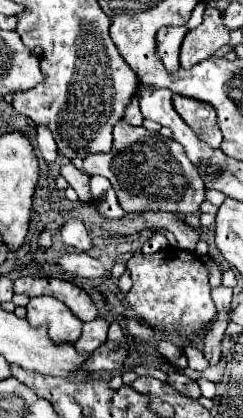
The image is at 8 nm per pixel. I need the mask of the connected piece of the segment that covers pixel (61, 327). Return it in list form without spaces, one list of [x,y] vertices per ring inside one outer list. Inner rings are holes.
[[[38,296],[30,298],[26,310],[28,310],[26,320],[32,326],[40,326],[44,322],[48,324],[48,334],[54,342],[74,344],[80,338],[82,320],[74,318],[72,310],[64,302],[48,296]]]

